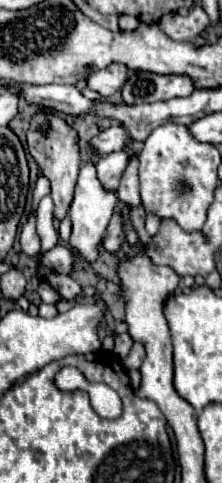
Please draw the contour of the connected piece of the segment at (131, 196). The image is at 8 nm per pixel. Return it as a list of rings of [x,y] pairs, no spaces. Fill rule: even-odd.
[[[131,157],[125,173],[121,175],[121,185],[117,189],[119,201],[125,203],[125,205],[131,205],[131,207],[141,203],[141,199],[139,199],[139,175],[137,175],[137,169],[139,169],[137,159]]]

